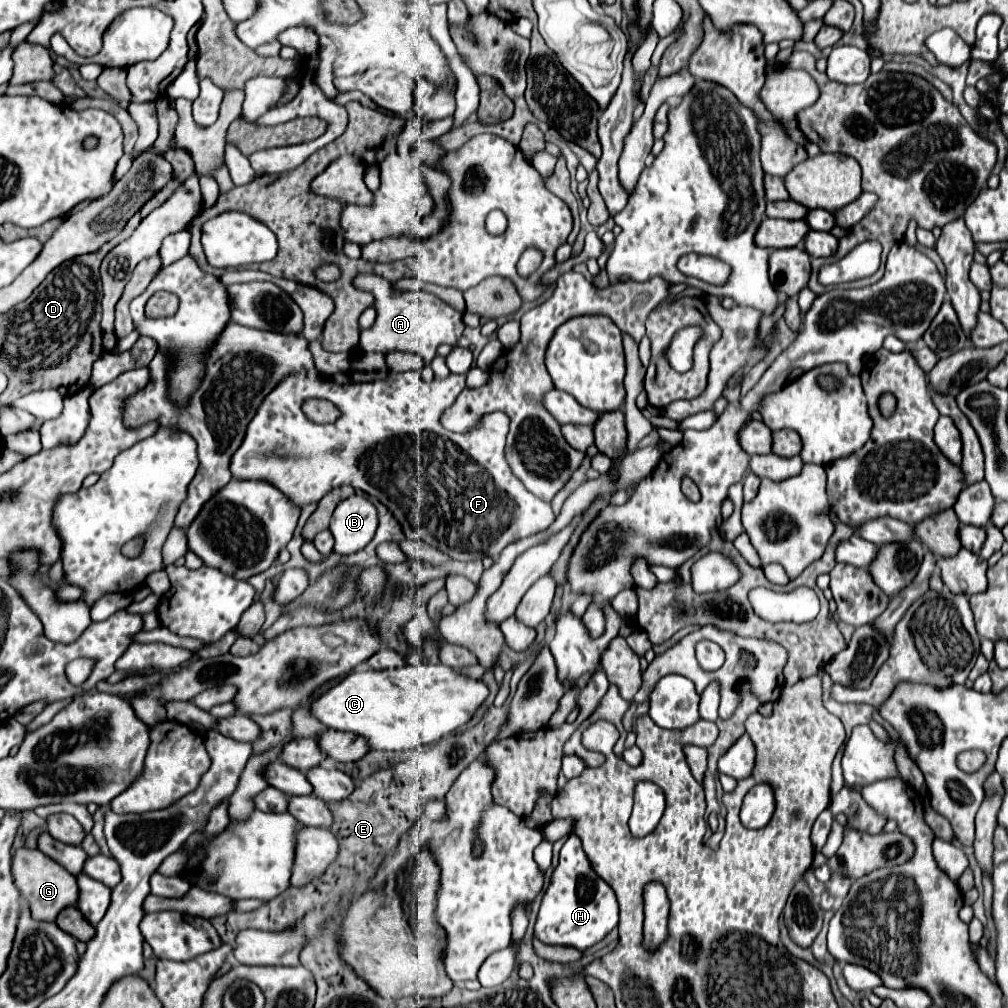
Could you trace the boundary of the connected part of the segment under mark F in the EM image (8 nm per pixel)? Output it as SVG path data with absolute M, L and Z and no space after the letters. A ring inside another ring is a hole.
M316 369L308 371L308 373L290 373L286 375L262 401L262 405L258 407L254 419L250 421L248 425L248 431L246 431L246 437L240 445L240 449L234 453L232 457L232 463L230 463L230 471L234 475L234 479L254 479L254 481L268 481L270 485L274 485L276 489L280 489L290 501L294 501L294 505L298 505L300 509L304 509L306 505L310 503L318 503L328 491L332 491L334 487L340 487L340 485L352 485L354 489L362 489L364 493L376 497L380 503L384 503L392 515L398 519L398 523L402 525L404 533L408 539L422 539L426 541L428 545L434 545L436 549L448 553L452 559L456 561L472 561L472 559L482 559L482 557L498 557L500 551L512 543L512 541L518 541L522 537L528 537L532 533L538 533L546 527L552 525L554 521L554 513L552 513L552 507L548 503L544 503L542 499L538 499L536 495L532 495L510 471L510 467L506 465L506 459L504 459L504 441L506 441L506 433L508 433L508 415L496 411L496 413L490 413L490 415L484 415L468 433L454 433L454 431L448 431L442 427L440 423L440 417L444 415L444 411L448 407L452 407L452 403L456 401L456 397L460 395L460 391L466 388L466 374L450 374L446 379L440 379L440 381L432 381L432 383L424 383L422 377L416 373L416 371L406 371L406 373L394 373L394 371L376 371L376 373L362 373L362 371L346 371L346 373L336 373L334 377L324 377L320 373L316 373ZM306 395L310 397L318 397L318 399L328 399L332 401L338 409L342 409L342 417L334 423L328 423L328 425L316 425L312 423L300 409L302 401L306 399Z

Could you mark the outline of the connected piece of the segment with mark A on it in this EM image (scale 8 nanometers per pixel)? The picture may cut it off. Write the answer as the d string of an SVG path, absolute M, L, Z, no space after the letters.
M358 273L352 279L352 283L362 291L370 291L375 297L373 307L377 312L376 323L370 329L362 331L358 345L362 351L384 353L384 355L390 351L410 351L420 355L424 363L430 365L430 361L436 355L436 347L440 343L456 345L464 333L466 323L462 319L462 313L432 293L400 291L394 287L394 283L374 273Z

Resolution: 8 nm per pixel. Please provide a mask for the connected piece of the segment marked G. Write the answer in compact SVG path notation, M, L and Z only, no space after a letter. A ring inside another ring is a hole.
M28 847L18 849L12 857L12 867L14 867L14 883L20 889L20 893L28 899L34 917L54 921L62 909L78 905L80 887L76 877L66 873L66 869L62 869L62 865L58 865L56 861L50 861L50 857L42 855L42 851Z

